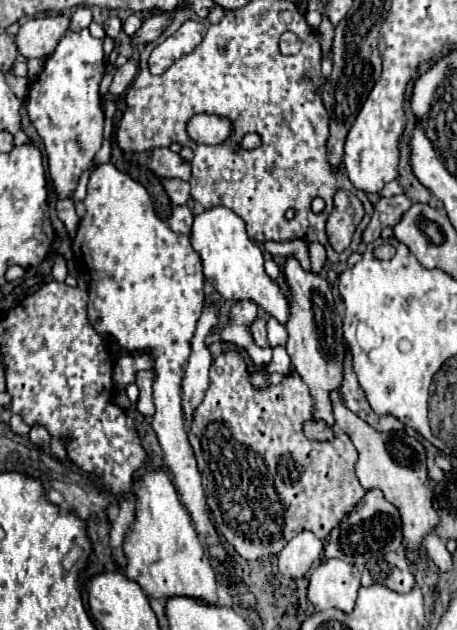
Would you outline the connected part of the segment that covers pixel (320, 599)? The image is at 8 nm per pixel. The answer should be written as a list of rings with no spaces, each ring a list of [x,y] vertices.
[[[326,559],[310,573],[308,601],[316,607],[316,611],[338,609],[342,613],[352,613],[358,589],[360,589],[360,571],[354,565],[340,559]]]

